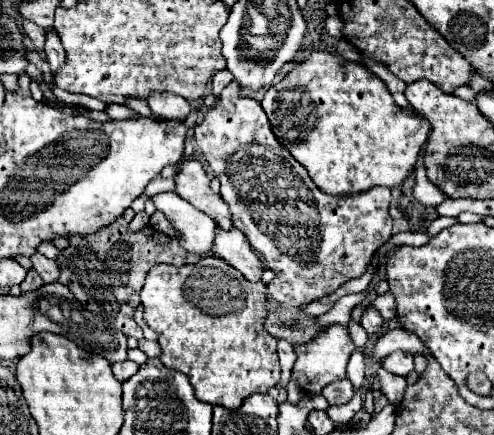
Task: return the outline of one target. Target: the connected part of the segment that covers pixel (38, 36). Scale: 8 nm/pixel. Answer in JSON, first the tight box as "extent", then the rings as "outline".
{"extent":[22,20,46,52],"outline":[[[24,20],[24,24],[22,24],[22,28],[24,28],[24,34],[34,42],[34,46],[36,46],[36,50],[40,52],[42,48],[44,48],[44,40],[46,40],[46,30],[44,28],[40,28],[40,26],[36,26],[36,24],[32,24],[32,22],[28,22],[28,20]]]}

